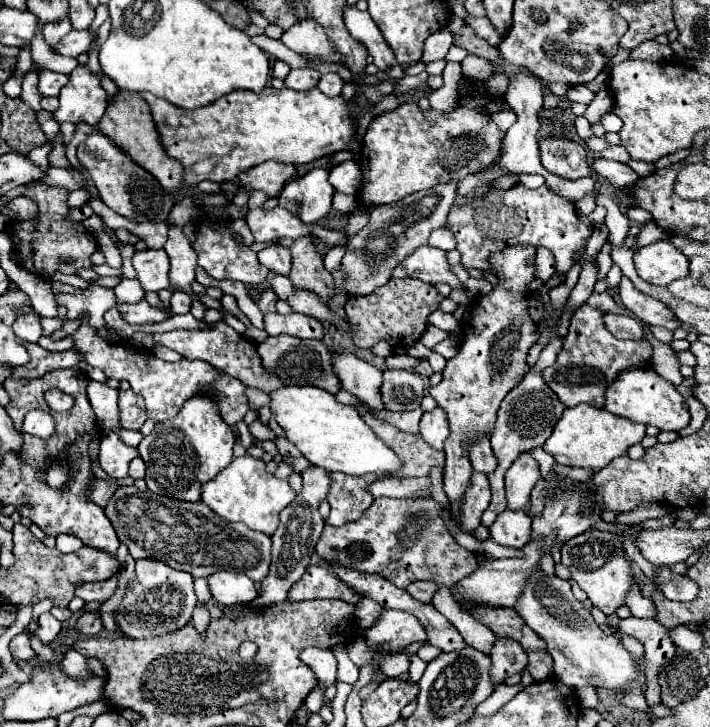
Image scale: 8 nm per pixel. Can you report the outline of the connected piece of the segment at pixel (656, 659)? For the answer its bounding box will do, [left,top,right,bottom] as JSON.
[618,617,676,705]

